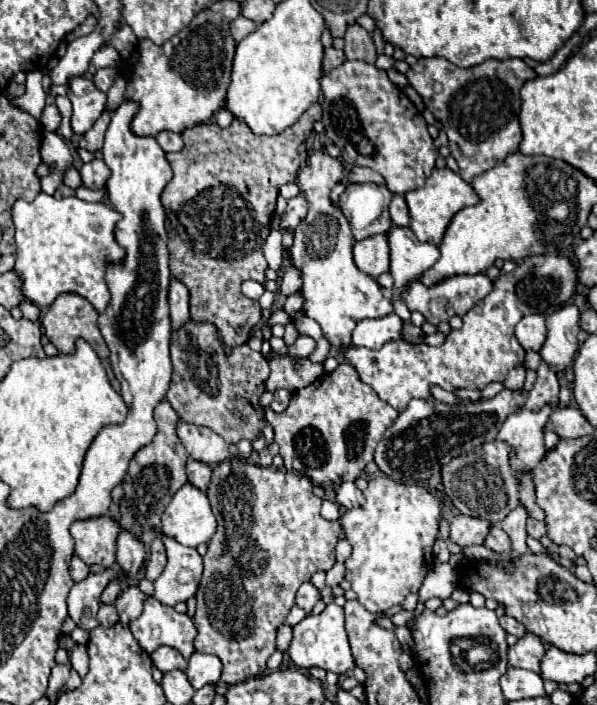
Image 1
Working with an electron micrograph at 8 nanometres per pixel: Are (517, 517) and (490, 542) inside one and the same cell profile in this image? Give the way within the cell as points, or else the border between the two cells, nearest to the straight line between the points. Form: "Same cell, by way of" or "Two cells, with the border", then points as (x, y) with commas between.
Two cells, with the border (500, 525), (501, 529), (503, 529), (503, 531), (507, 533), (509, 539), (511, 540), (511, 550), (508, 552), (507, 556)

